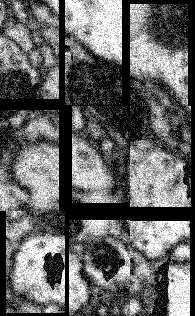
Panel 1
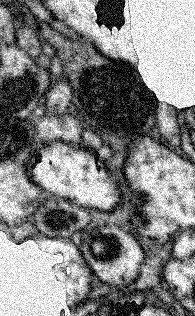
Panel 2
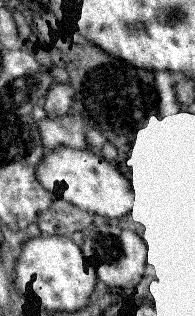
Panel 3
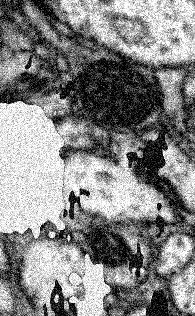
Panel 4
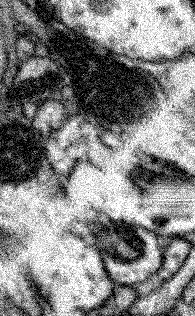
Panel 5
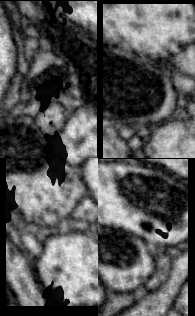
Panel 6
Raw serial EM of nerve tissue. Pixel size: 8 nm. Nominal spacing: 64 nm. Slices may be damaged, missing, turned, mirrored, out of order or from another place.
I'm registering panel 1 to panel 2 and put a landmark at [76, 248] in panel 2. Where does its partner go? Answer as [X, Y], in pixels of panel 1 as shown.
[79, 257]

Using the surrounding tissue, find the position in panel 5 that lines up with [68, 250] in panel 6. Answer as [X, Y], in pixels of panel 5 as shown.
[67, 255]

